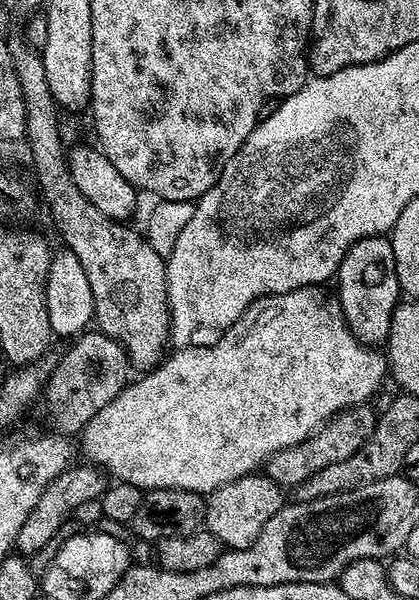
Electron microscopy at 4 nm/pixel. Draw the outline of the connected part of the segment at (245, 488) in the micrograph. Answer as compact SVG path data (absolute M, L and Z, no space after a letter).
M254 472L235 480L231 484L223 484L208 495L205 503L204 529L221 541L222 547L230 550L247 548L255 539L261 537L263 528L271 516L283 505L282 487L274 484L264 472Z

